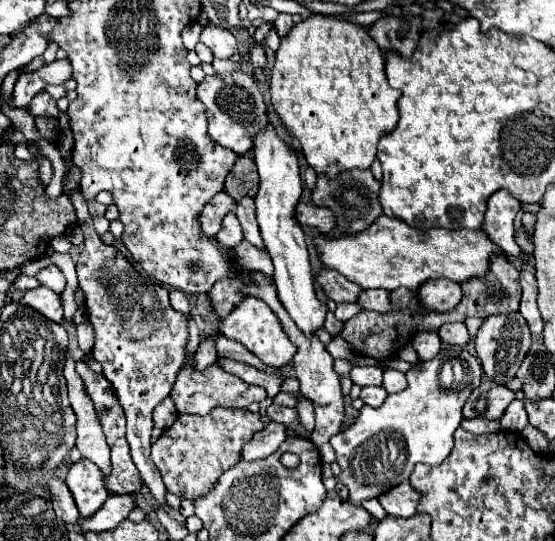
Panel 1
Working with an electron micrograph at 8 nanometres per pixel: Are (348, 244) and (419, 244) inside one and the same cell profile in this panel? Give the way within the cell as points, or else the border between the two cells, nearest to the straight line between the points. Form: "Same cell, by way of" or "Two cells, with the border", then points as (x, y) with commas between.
Same cell, by way of (389, 242), (418, 246)

